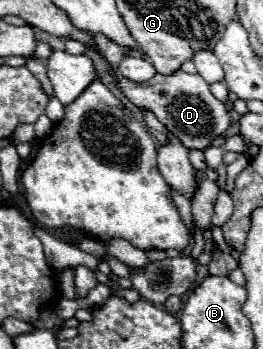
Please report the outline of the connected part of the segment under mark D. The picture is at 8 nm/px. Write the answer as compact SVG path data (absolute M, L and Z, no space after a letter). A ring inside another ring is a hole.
M112 71L110 75L132 105L136 105L140 111L144 109L152 111L156 119L164 123L166 129L174 133L186 149L200 149L200 151L208 149L212 141L216 137L222 137L232 123L226 105L210 93L208 83L200 75L188 75L184 71L176 71L176 75L154 75L146 83L134 83L116 71Z

